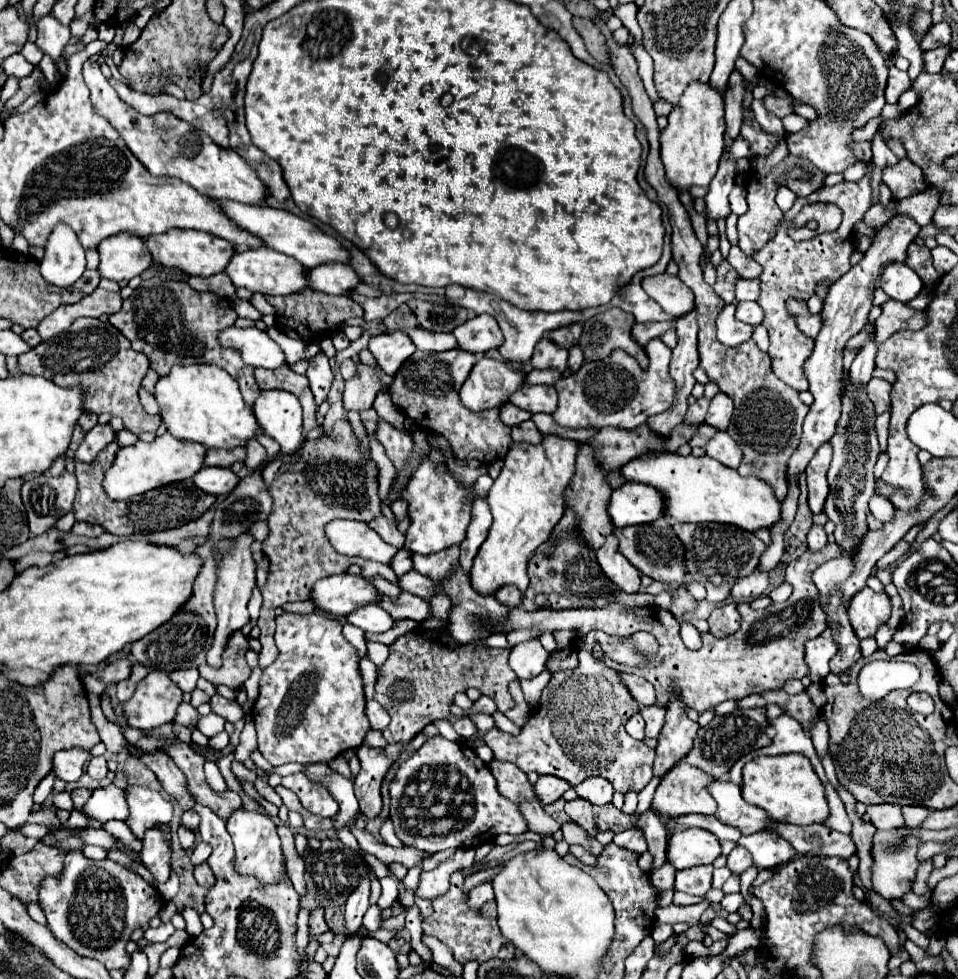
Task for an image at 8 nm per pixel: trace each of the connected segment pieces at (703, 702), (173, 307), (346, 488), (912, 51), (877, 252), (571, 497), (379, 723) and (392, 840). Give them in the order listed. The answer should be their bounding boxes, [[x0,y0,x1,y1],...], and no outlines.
[[510,543,842,713],[108,277,260,405],[260,421,396,667],[892,21,922,83],[788,215,920,477],[564,445,614,551],[366,699,390,731],[380,818,404,848]]

